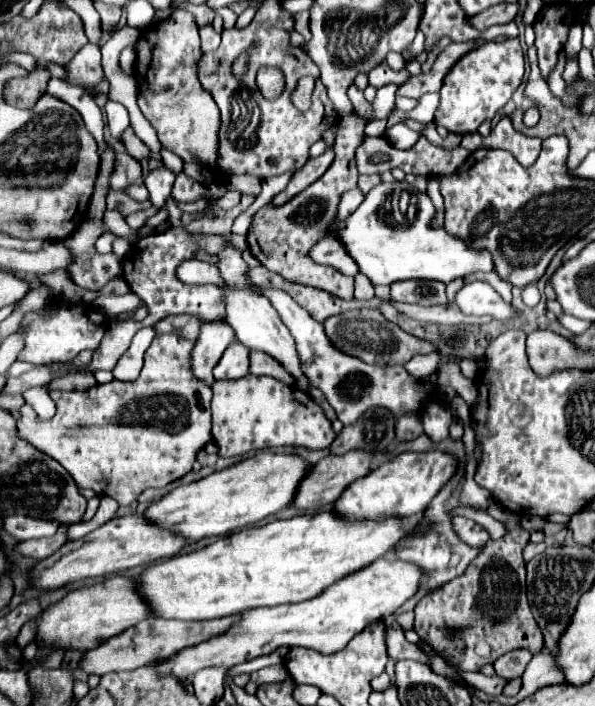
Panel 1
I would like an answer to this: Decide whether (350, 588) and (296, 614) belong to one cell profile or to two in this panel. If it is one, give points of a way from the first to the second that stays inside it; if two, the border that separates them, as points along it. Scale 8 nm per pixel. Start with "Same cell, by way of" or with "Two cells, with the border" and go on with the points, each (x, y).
Same cell, by way of (323, 603)

